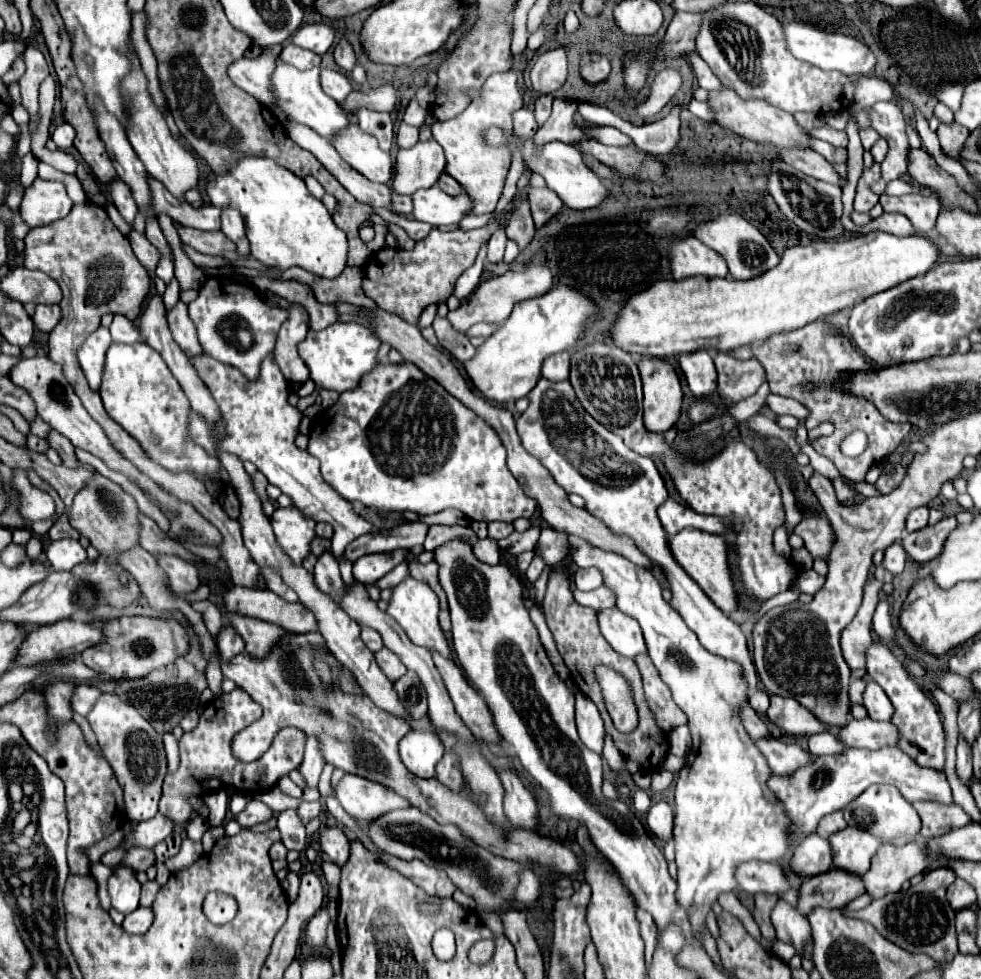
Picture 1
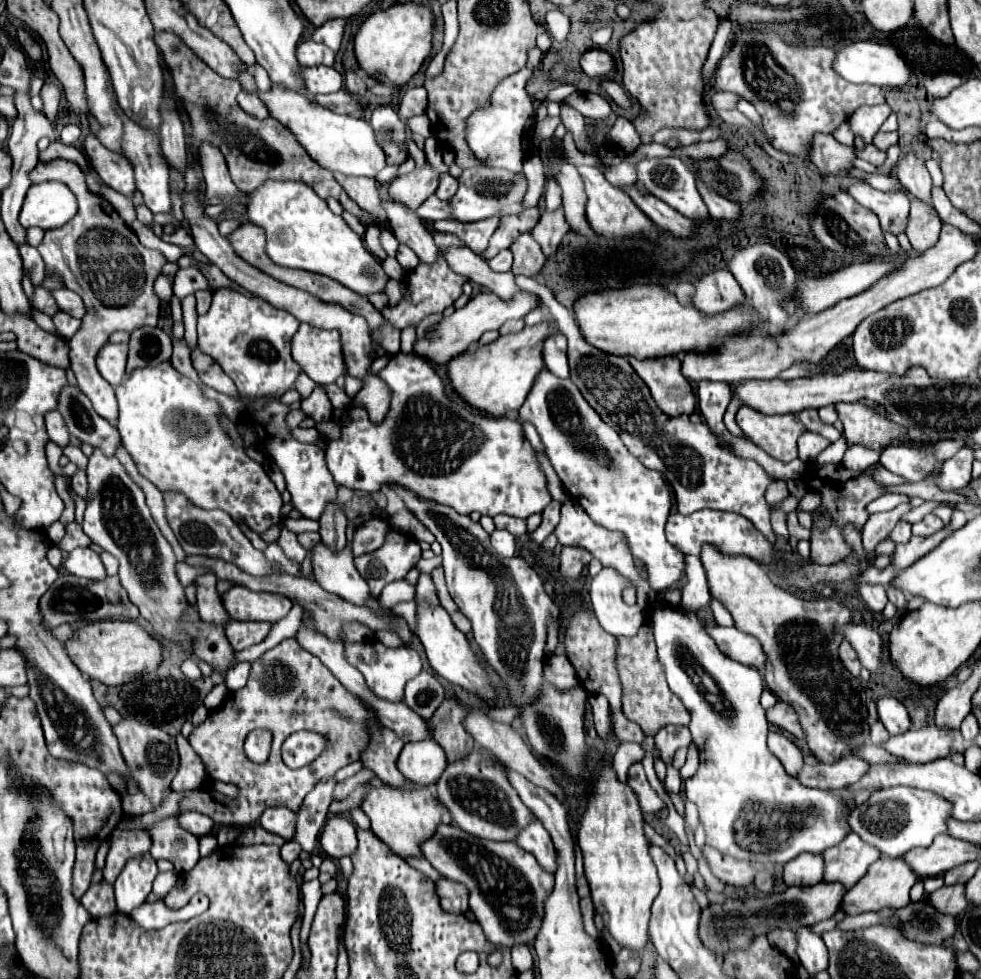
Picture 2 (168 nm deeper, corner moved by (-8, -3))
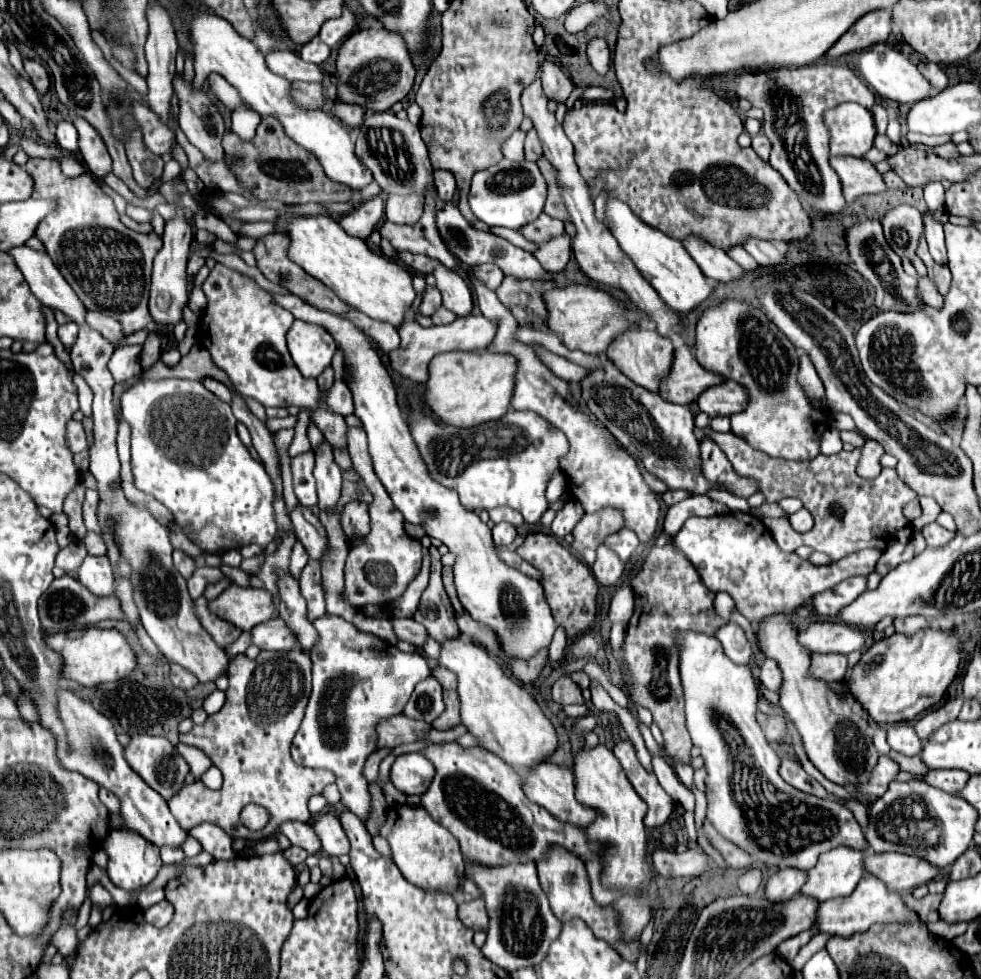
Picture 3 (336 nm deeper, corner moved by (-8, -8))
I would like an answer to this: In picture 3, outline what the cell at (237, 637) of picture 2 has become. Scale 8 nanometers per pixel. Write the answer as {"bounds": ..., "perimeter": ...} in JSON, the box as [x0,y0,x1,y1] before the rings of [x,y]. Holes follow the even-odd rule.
{"bounds":[251,618,297,650],"perimeter":[[[271,618],[251,630],[251,644],[261,650],[293,650],[297,640],[281,618]]]}

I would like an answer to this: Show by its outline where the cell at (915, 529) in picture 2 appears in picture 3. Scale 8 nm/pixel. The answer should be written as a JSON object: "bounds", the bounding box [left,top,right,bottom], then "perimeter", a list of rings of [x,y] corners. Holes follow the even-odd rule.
{"bounds":[917,522,955,548],"perimeter":[[[931,522],[931,524],[927,524],[927,526],[923,526],[921,530],[917,530],[923,538],[925,538],[925,542],[927,542],[927,546],[931,546],[931,548],[937,548],[937,546],[943,546],[943,544],[947,544],[955,534],[953,532],[949,532],[949,530],[945,530],[943,526],[939,526],[937,522]]]}

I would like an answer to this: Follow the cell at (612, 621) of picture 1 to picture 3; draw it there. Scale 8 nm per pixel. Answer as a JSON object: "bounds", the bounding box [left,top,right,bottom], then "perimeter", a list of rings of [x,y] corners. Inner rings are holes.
{"bounds":[593,544,623,588],"perimeter":[[[601,544],[597,548],[597,562],[593,564],[593,574],[599,586],[615,588],[623,576],[623,562],[607,546]]]}

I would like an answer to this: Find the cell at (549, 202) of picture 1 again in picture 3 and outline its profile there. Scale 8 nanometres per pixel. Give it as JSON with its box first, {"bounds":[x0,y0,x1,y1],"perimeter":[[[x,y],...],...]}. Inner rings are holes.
{"bounds":[533,232,571,272],"perimeter":[[[565,232],[561,236],[549,238],[547,242],[539,244],[537,250],[533,252],[533,256],[539,260],[539,264],[547,272],[561,272],[571,258],[571,238],[569,238],[569,234]]]}

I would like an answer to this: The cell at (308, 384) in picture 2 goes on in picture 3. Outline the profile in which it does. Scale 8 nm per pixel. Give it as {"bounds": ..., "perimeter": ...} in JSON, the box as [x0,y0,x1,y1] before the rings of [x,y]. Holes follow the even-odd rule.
{"bounds":[287,408,311,457],"perimeter":[[[301,408],[301,412],[299,412],[299,424],[295,426],[295,438],[293,438],[293,442],[291,442],[289,450],[287,450],[288,454],[291,455],[290,457],[295,457],[311,448],[311,444],[309,444],[309,440],[305,436],[307,418],[309,418],[307,412],[309,412],[309,408]]]}

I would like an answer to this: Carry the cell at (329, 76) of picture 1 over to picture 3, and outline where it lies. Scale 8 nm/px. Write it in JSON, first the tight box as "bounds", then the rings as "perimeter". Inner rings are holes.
{"bounds":[267,50,323,82],"perimeter":[[[277,50],[267,56],[267,66],[287,78],[289,82],[323,82],[323,70],[315,64],[303,62],[295,52],[291,50]]]}

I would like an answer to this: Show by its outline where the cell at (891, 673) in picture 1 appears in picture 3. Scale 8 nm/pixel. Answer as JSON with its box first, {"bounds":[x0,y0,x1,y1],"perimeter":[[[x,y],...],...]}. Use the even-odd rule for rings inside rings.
{"bounds":[799,622,865,654],"perimeter":[[[811,622],[801,634],[799,642],[811,652],[839,652],[851,654],[863,650],[865,638],[859,628],[843,622]]]}

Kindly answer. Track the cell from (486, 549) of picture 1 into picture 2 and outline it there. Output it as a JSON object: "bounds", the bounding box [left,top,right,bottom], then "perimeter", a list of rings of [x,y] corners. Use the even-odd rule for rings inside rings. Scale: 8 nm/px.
{"bounds":[491,529,515,557],"perimeter":[[[495,529],[491,533],[491,545],[501,557],[511,557],[515,553],[515,537],[507,529]]]}

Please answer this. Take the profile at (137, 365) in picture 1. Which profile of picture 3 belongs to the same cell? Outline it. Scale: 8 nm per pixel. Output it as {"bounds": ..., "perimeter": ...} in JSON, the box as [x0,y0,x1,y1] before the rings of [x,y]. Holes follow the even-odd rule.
{"bounds":[121,380,277,554],"perimeter":[[[141,380],[137,382],[135,386],[131,386],[123,398],[121,398],[121,410],[123,410],[123,418],[129,422],[131,426],[131,466],[133,466],[133,476],[135,476],[135,486],[151,496],[155,496],[161,504],[165,504],[173,516],[175,516],[175,522],[179,526],[187,526],[191,530],[191,538],[195,540],[195,544],[203,550],[207,550],[209,554],[223,554],[221,548],[227,548],[231,544],[259,544],[261,548],[265,548],[277,534],[277,522],[275,522],[275,508],[273,508],[273,502],[275,502],[275,488],[273,488],[273,482],[269,478],[269,474],[265,472],[263,464],[257,462],[249,450],[241,444],[239,436],[237,436],[237,430],[235,430],[235,416],[229,408],[227,402],[219,400],[215,394],[211,394],[201,382],[197,380]]]}

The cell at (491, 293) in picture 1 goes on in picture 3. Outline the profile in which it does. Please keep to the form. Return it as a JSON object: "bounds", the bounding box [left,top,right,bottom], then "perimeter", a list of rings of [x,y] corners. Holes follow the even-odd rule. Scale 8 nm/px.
{"bounds":[389,314,497,384],"perimeter":[[[471,314],[467,318],[457,318],[451,324],[429,326],[429,328],[423,328],[417,322],[403,322],[399,326],[401,346],[399,346],[399,350],[389,354],[391,366],[395,372],[409,378],[411,382],[423,384],[423,382],[427,382],[429,364],[437,354],[449,352],[449,350],[485,350],[493,342],[495,330],[497,330],[497,322],[489,322],[489,318],[483,318],[481,314],[475,314],[475,316]]]}

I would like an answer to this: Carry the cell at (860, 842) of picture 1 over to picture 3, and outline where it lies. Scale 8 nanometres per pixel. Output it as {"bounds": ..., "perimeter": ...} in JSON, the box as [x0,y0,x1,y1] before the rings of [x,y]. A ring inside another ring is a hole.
{"bounds":[801,846,867,902],"perimeter":[[[839,846],[827,854],[821,854],[819,862],[807,870],[807,874],[809,880],[801,888],[801,894],[819,898],[819,902],[849,896],[867,874],[863,866],[863,852]]]}

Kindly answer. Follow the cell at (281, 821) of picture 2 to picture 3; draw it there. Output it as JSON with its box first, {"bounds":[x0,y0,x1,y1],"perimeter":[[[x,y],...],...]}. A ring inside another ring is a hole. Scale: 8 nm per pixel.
{"bounds":[279,820,321,854],"perimeter":[[[287,820],[287,822],[279,824],[279,832],[285,834],[291,840],[293,846],[301,846],[309,854],[315,854],[315,852],[321,850],[321,842],[319,842],[319,838],[315,836],[315,832],[309,824]]]}

